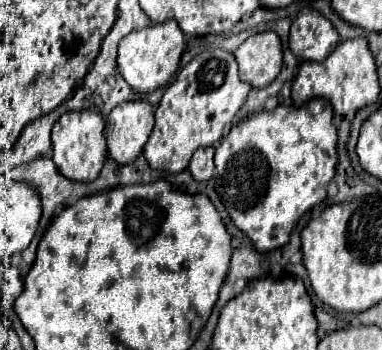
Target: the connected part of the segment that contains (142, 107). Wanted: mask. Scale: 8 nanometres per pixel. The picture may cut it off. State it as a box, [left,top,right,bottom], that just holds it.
[107,101,153,165]

